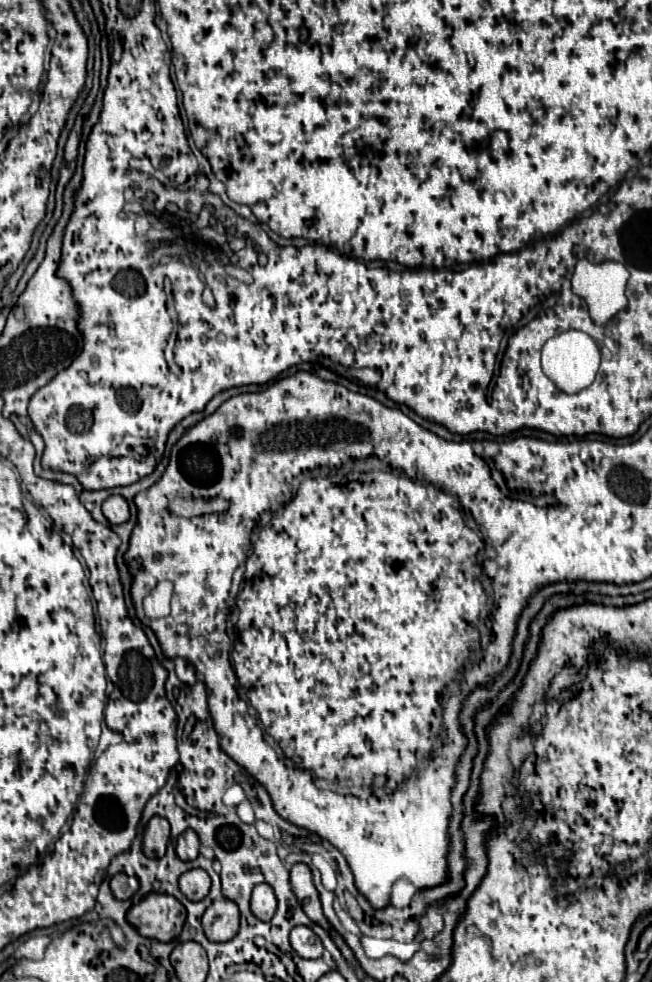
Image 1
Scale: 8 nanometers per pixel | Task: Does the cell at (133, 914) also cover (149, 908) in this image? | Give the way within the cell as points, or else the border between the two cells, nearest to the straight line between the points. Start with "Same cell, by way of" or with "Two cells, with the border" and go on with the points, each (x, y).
Same cell, by way of (141, 910)

